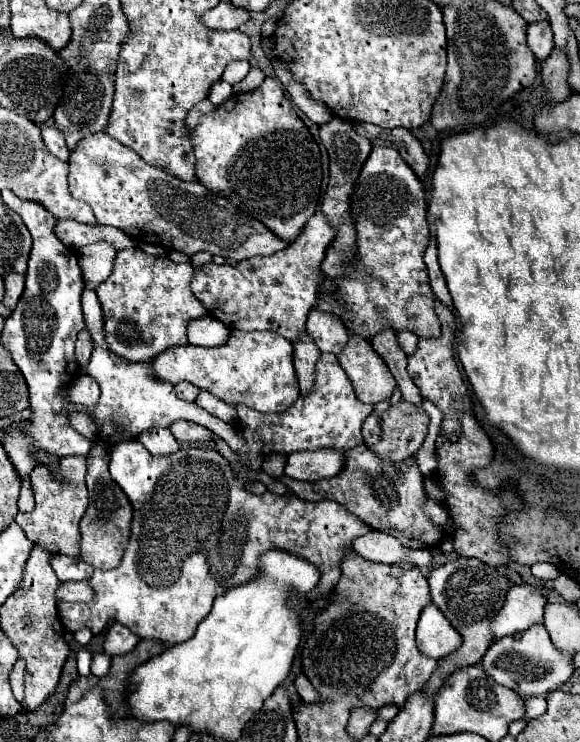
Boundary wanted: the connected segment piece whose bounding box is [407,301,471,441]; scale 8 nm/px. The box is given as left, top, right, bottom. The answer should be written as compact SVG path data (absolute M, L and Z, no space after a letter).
M439 301L435 303L435 311L439 315L441 321L441 337L439 339L419 339L417 351L413 355L409 355L409 363L407 363L407 371L411 375L411 379L415 381L415 385L421 389L421 395L425 399L429 399L431 403L435 403L441 413L443 413L443 425L441 425L441 433L449 439L449 441L457 441L459 437L459 413L457 411L465 411L465 405L457 405L457 403L471 403L467 385L463 383L463 377L459 373L459 367L455 363L455 355L453 355L453 341L455 341L455 331L457 331L457 323L453 313L441 305Z

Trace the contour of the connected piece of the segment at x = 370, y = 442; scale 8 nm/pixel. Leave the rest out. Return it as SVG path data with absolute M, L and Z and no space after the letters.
M403 399L389 407L387 411L383 413L371 413L367 417L367 421L363 423L363 439L365 439L365 445L377 455L381 457L383 461L391 461L391 463L397 463L397 461L403 461L411 455L417 453L417 449L421 447L425 435L427 435L427 427L429 427L429 417L425 411L419 411L417 407L405 403Z

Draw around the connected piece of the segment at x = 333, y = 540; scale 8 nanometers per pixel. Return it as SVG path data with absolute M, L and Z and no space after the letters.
M131 439L111 447L109 471L133 505L131 539L119 567L109 571L95 569L93 577L89 579L91 587L95 589L95 601L89 605L89 609L73 603L71 619L71 603L59 605L59 615L69 631L73 623L75 627L89 627L96 635L106 630L110 619L117 619L117 623L131 629L139 639L155 639L167 647L183 643L195 635L199 621L211 611L217 595L255 579L259 573L259 555L269 549L283 549L319 569L319 585L313 591L309 591L305 597L293 593L287 599L287 605L291 607L305 607L309 601L335 589L341 577L339 565L343 557L353 551L351 541L371 531L371 527L359 521L355 515L345 513L347 509L341 505L321 505L269 491L263 495L251 495L245 491L247 483L235 477L229 463L215 449L207 447L183 445L179 453L171 457L155 457L143 449L137 439Z

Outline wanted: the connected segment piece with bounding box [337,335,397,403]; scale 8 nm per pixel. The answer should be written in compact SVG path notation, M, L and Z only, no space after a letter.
M349 337L343 353L337 355L343 369L349 373L353 389L363 403L379 403L393 395L395 379L387 363L373 351L363 337Z

